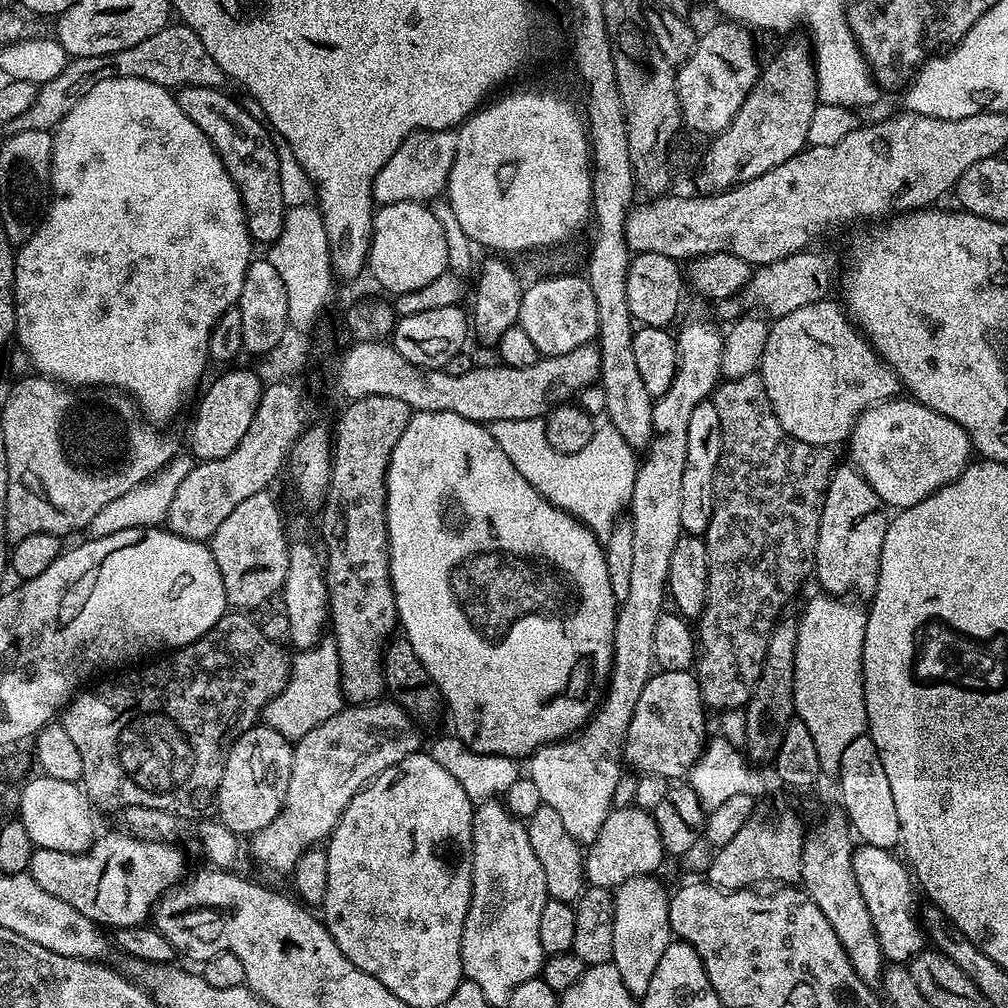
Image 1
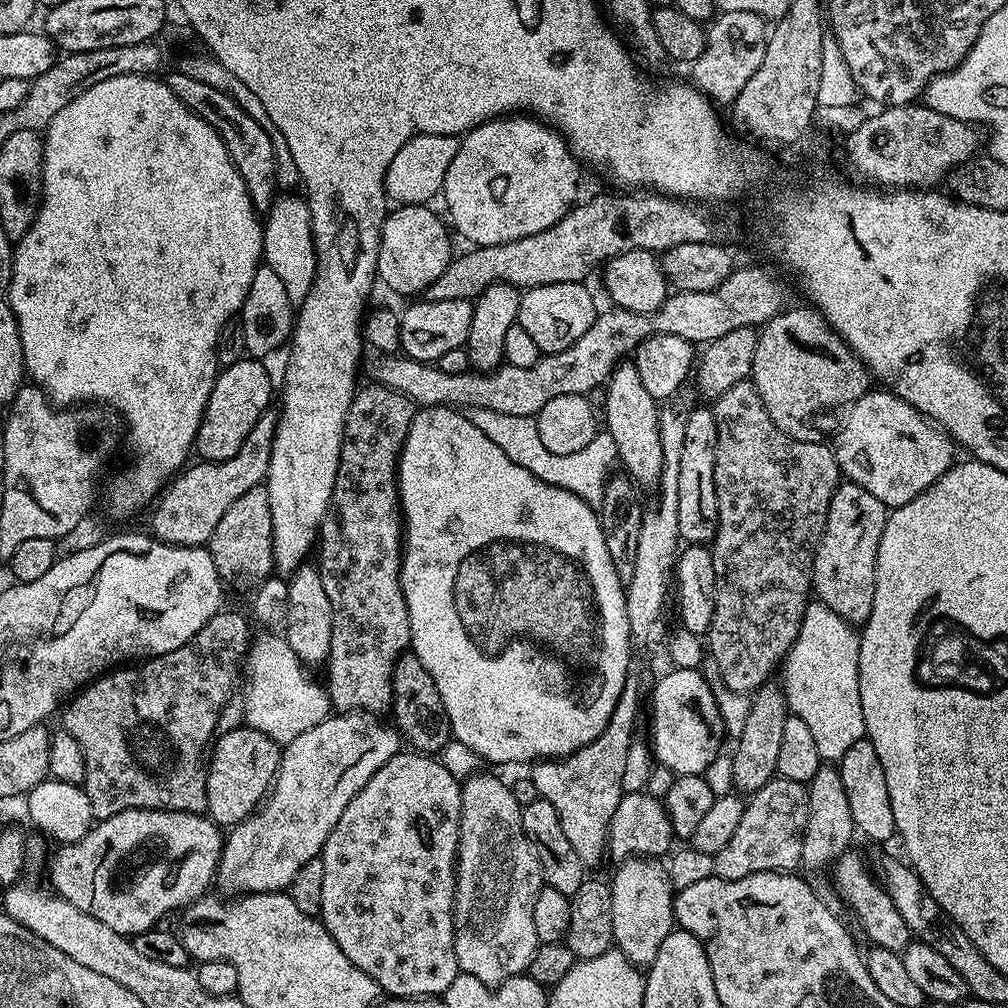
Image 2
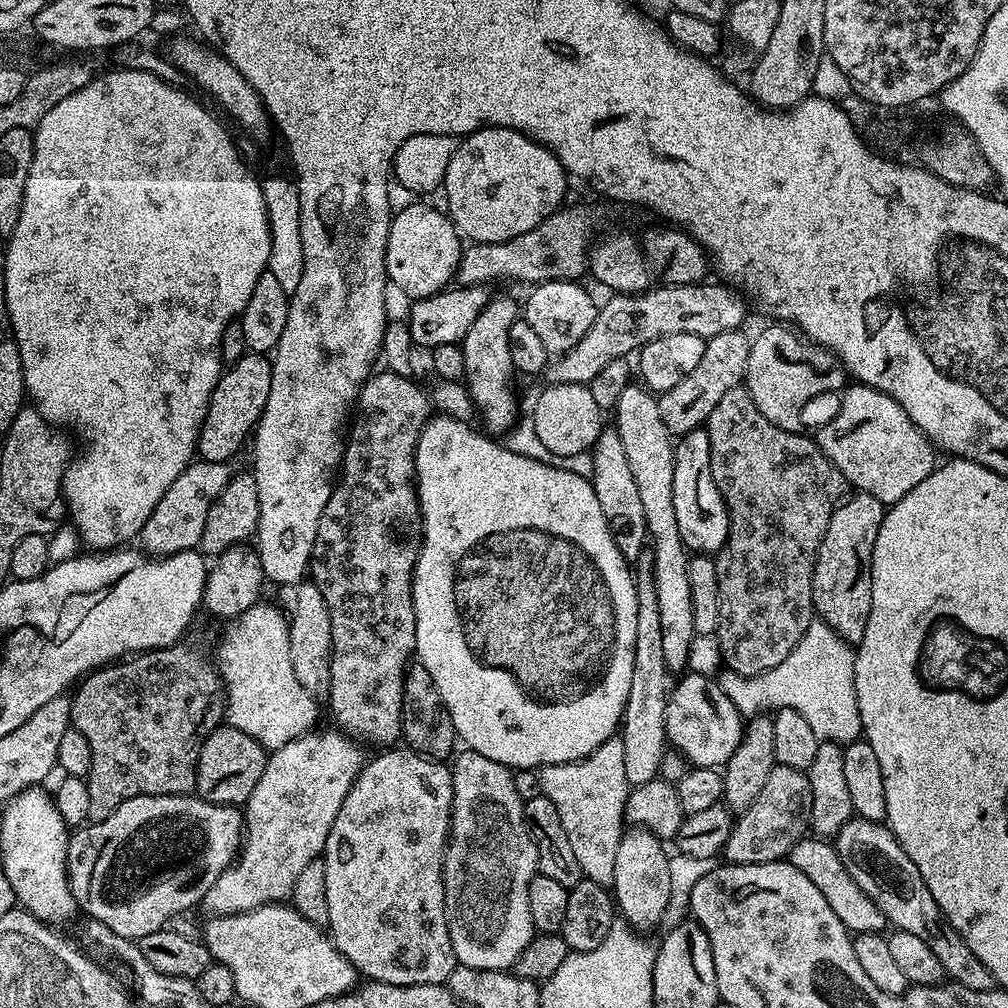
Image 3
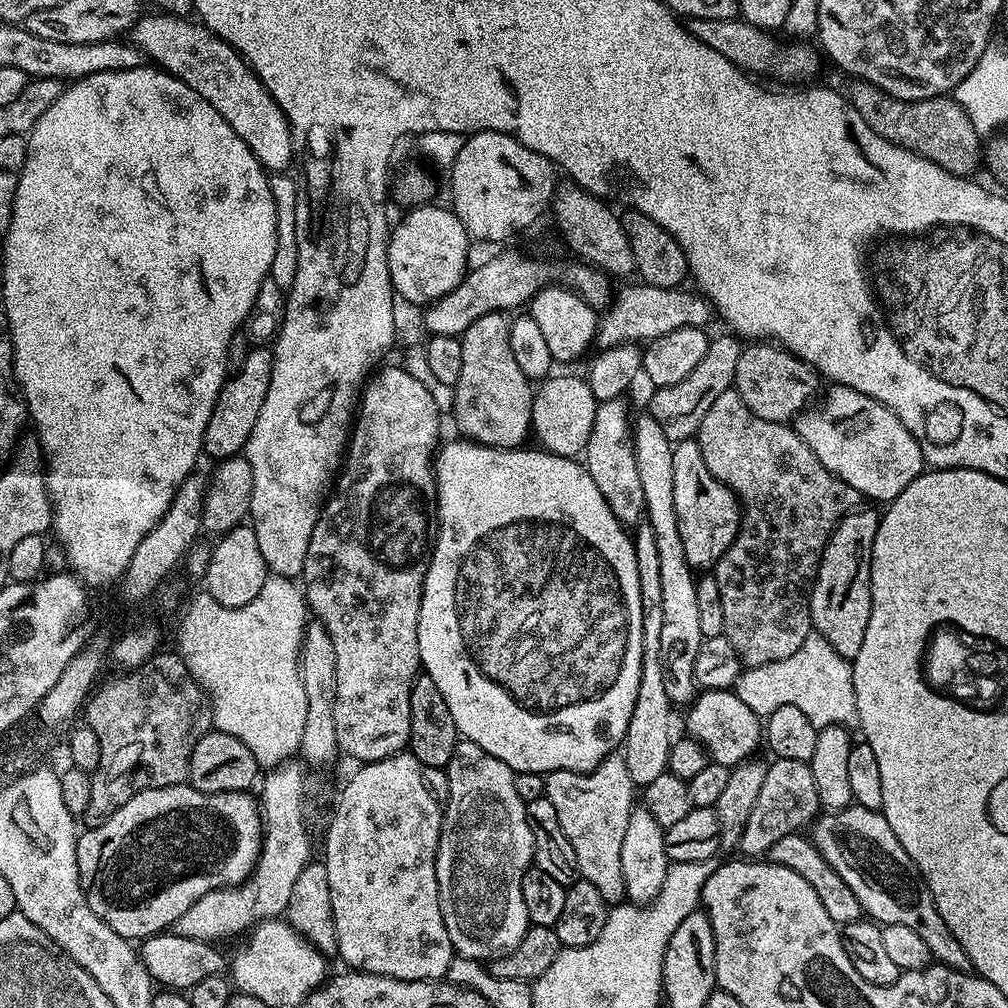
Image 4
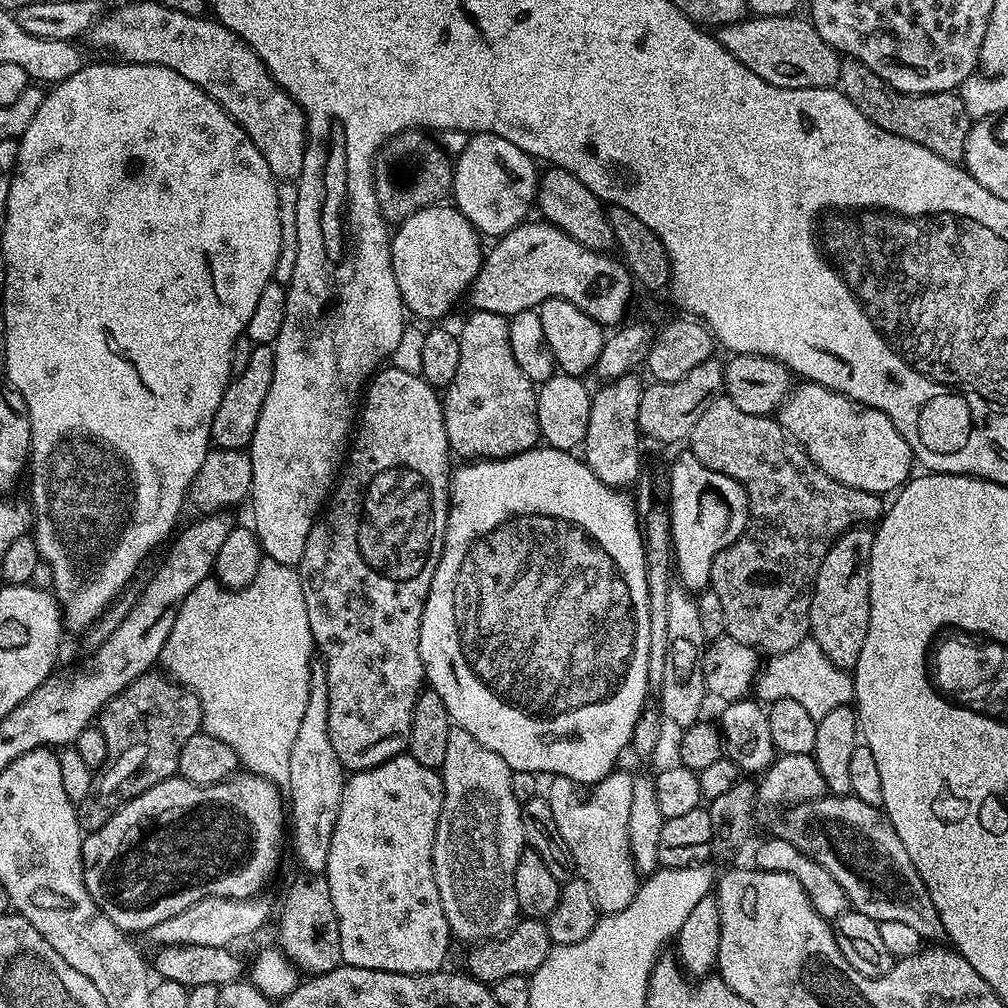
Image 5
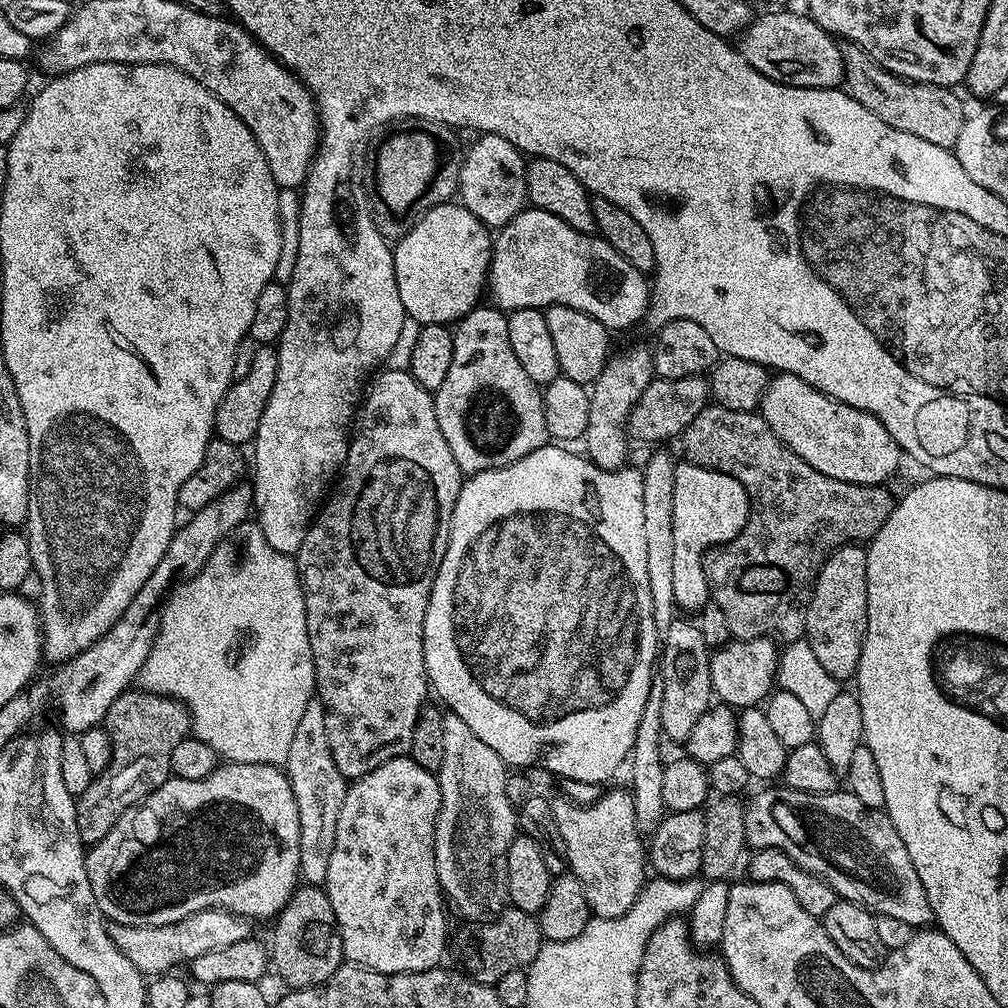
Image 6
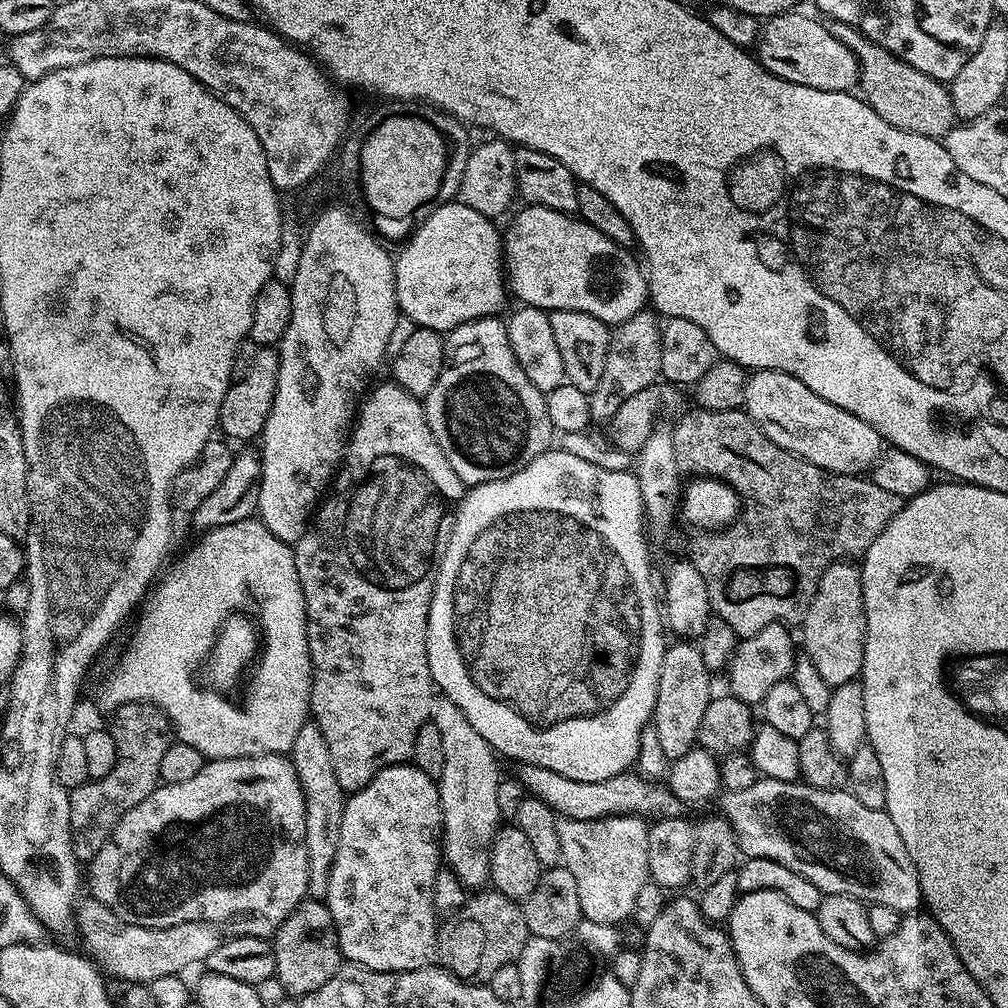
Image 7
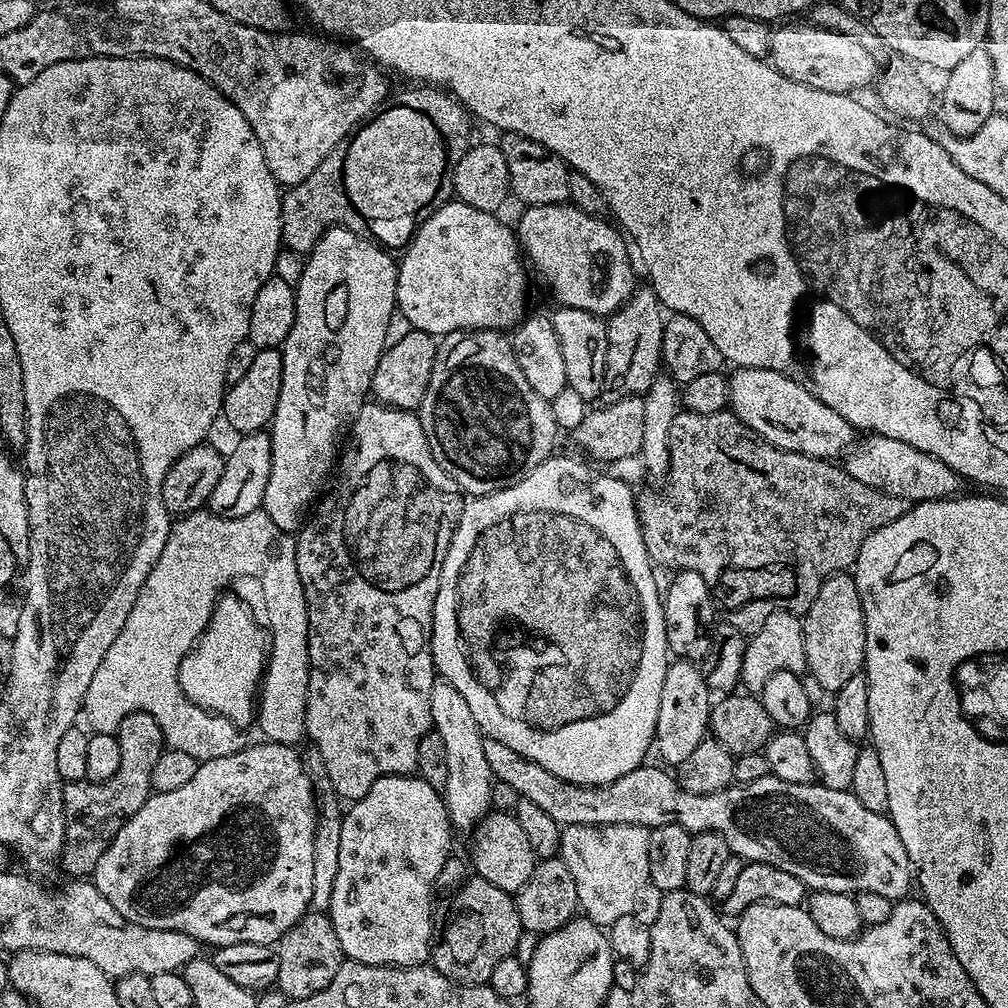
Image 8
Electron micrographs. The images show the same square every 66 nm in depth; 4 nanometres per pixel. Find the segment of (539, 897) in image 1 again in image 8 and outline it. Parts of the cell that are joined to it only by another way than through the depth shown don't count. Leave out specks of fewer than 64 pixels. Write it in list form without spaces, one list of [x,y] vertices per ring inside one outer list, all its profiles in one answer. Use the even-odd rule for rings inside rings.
[[[438,678],[432,684],[430,714],[432,727],[446,746],[448,774],[442,789],[444,805],[448,807],[448,815],[452,817],[453,829],[457,833],[468,834],[492,808],[490,790],[494,777],[489,763],[486,762],[485,737],[480,731],[478,722],[474,722],[474,714],[470,711],[466,698],[462,698],[462,694],[458,694],[458,690],[454,690],[454,686],[450,686],[450,682],[446,679]]]

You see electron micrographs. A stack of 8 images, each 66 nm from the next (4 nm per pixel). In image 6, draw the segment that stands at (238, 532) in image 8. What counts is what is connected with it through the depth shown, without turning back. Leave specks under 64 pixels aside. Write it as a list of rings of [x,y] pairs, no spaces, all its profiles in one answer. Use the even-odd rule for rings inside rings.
[[[245,525],[240,532],[245,544],[244,561],[240,568],[236,565],[236,556],[232,553],[231,543],[225,542],[214,550],[214,554],[202,566],[202,570],[193,580],[185,580],[173,587],[159,613],[160,632],[156,635],[154,646],[150,650],[148,660],[144,663],[138,677],[138,684],[143,691],[156,692],[160,696],[172,696],[183,700],[192,716],[191,735],[197,740],[206,742],[216,751],[217,757],[234,764],[275,764],[283,765],[286,755],[290,752],[291,739],[299,725],[306,706],[314,698],[316,687],[316,671],[314,670],[313,651],[310,650],[309,631],[306,630],[306,602],[304,588],[301,586],[300,569],[292,556],[284,555],[274,550],[259,525]]]

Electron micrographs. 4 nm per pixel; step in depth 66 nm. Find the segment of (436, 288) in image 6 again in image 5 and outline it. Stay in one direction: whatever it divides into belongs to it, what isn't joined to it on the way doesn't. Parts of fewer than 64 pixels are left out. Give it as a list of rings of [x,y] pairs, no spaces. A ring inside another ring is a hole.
[[[451,203],[432,204],[412,212],[390,240],[392,269],[405,309],[428,322],[440,322],[472,287],[482,266],[481,237]]]

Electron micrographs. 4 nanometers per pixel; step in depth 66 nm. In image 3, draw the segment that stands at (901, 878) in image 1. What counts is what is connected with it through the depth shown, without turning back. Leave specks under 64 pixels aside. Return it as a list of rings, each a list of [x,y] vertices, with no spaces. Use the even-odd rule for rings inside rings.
[[[808,834],[788,851],[786,859],[788,863],[798,866],[798,870],[802,870],[802,874],[806,874],[806,878],[810,878],[814,886],[818,886],[822,898],[826,898],[830,910],[838,914],[838,918],[848,927],[849,933],[883,933],[885,931],[886,921],[882,910],[878,910],[878,906],[864,893],[862,886],[858,886],[858,882],[850,878],[848,867],[844,865],[844,859],[836,852],[835,843]]]

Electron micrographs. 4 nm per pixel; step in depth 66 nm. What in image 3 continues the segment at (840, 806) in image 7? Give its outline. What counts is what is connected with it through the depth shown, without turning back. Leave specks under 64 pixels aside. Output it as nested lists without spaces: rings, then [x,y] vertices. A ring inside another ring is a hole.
[[[853,818],[834,837],[836,852],[844,859],[850,878],[862,886],[862,890],[882,910],[885,921],[893,929],[914,934],[938,954],[942,970],[949,981],[966,986],[970,990],[993,990],[997,987],[995,978],[982,966],[982,961],[962,939],[962,934],[950,926],[950,922],[940,912],[934,894],[926,890],[918,866],[902,850],[890,828],[875,820]]]

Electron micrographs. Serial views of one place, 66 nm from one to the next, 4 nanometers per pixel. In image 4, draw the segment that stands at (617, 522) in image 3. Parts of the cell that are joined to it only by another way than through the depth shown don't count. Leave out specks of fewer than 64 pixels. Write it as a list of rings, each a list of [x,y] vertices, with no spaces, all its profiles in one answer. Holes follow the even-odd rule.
[[[623,399],[601,400],[597,403],[594,422],[590,429],[589,441],[582,453],[584,469],[594,478],[606,506],[625,526],[636,526],[645,519],[642,481],[638,478],[638,462],[634,462],[634,442],[632,441],[633,421],[628,420],[628,408]]]

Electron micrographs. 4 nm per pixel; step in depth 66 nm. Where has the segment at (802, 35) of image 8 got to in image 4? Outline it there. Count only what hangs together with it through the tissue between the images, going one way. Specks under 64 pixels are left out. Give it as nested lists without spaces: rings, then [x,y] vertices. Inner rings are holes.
[[[706,18],[705,20],[688,20],[686,24],[687,30],[694,38],[698,38],[698,42],[702,42],[706,46],[710,46],[710,50],[718,50],[718,54],[722,54],[737,68],[748,74],[756,74],[752,72],[768,71],[770,75],[777,76],[780,80],[808,80],[804,82],[812,82],[816,75],[820,72],[820,60],[822,56],[815,47],[811,48],[808,42],[788,42],[792,44],[779,44],[775,39],[775,35],[766,33],[761,28],[750,26],[742,19],[735,20],[719,20],[718,18]]]

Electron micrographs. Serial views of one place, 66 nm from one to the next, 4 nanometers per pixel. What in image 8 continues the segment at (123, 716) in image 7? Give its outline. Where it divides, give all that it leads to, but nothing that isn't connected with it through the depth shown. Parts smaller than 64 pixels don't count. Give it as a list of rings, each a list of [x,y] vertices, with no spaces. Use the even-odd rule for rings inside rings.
[[[135,712],[127,716],[123,727],[118,736],[122,766],[118,766],[118,774],[114,774],[114,778],[95,782],[85,778],[64,784],[66,835],[60,864],[69,872],[69,877],[88,878],[95,873],[98,858],[106,854],[118,830],[122,830],[127,820],[138,814],[138,810],[142,810],[152,792],[154,762],[158,762],[166,747],[164,731],[156,727],[154,718],[145,712]]]

